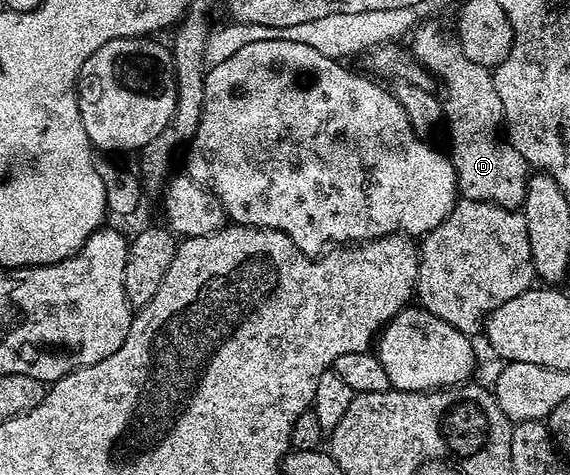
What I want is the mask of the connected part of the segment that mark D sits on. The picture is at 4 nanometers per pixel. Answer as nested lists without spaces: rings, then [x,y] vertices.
[[[431,24],[420,25],[414,31],[413,53],[438,81],[439,78],[443,81],[445,97],[441,102],[441,114],[445,119],[445,134],[447,130],[447,138],[451,141],[449,157],[460,195],[478,202],[492,202],[506,210],[522,207],[529,167],[521,152],[517,152],[505,137],[501,96],[497,96],[492,71],[481,64],[473,64],[452,35],[450,38],[427,25]]]

